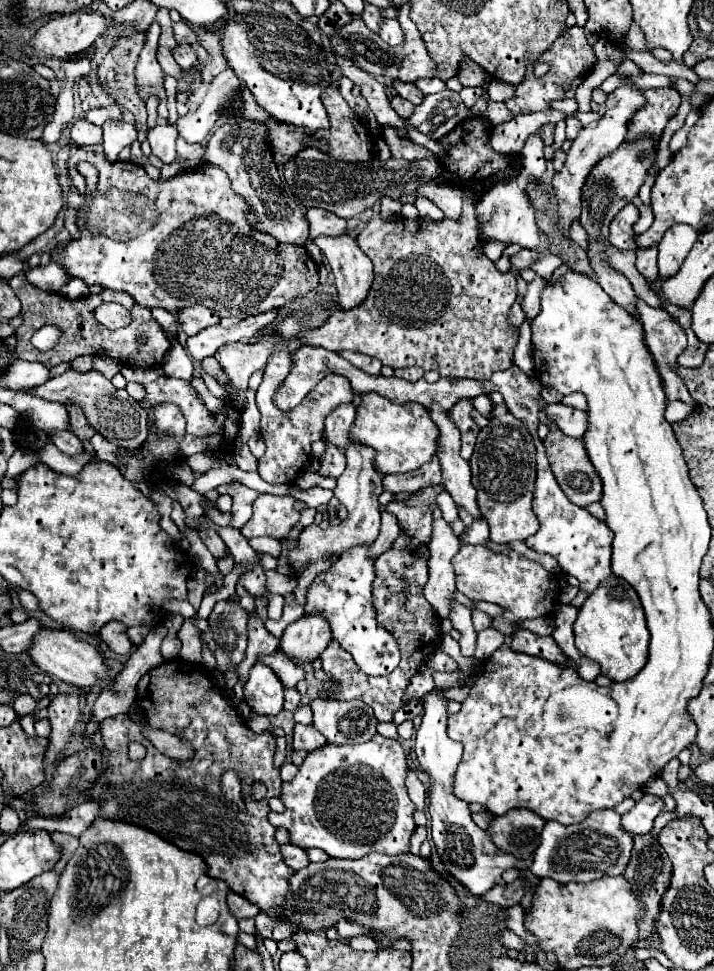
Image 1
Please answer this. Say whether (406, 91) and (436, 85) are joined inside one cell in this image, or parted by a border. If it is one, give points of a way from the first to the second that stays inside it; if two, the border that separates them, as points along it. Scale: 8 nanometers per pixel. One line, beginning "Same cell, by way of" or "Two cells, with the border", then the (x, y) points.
Two cells, with the border (416, 83), (416, 86), (425, 94), (425, 96)

